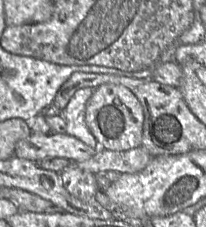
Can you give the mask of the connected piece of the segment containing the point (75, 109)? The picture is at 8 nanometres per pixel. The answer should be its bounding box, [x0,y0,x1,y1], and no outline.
[62,87,99,150]

